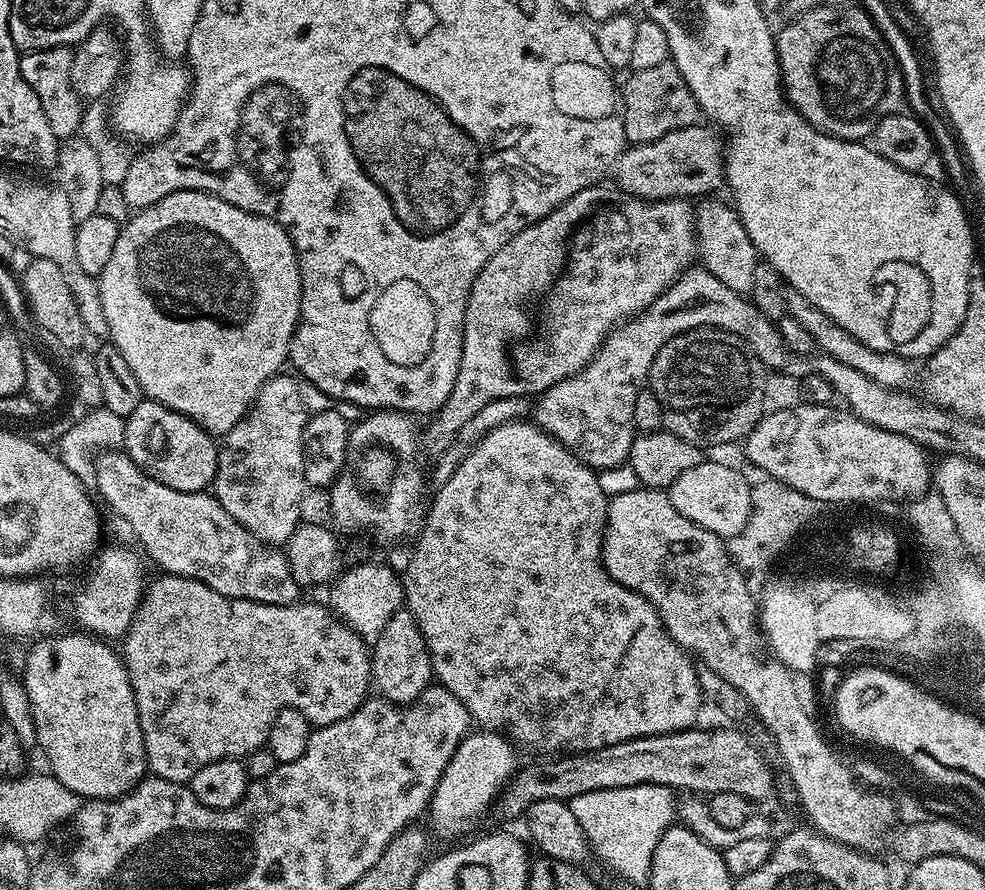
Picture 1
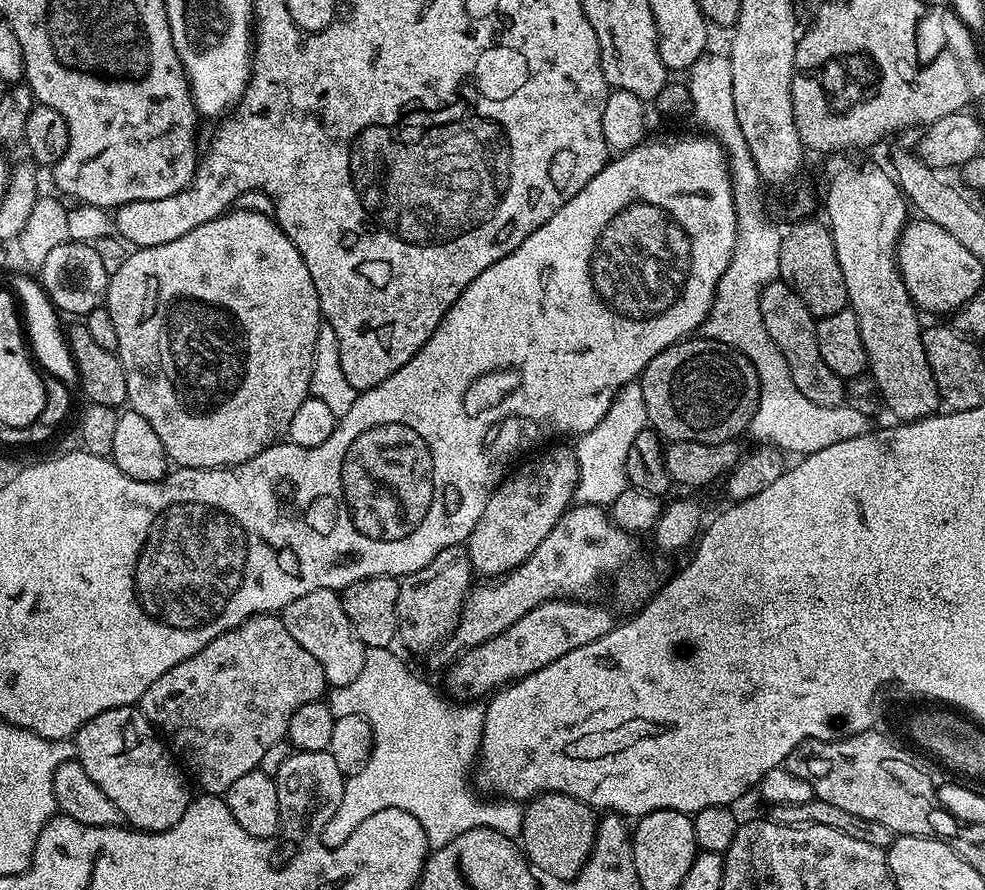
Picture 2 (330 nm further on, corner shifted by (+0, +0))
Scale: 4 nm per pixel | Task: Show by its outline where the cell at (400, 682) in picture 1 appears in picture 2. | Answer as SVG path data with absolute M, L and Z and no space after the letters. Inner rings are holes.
M455 544L438 554L422 570L400 580L398 590L398 640L412 652L427 654L444 643L460 621L466 593L473 587L474 569L464 544Z

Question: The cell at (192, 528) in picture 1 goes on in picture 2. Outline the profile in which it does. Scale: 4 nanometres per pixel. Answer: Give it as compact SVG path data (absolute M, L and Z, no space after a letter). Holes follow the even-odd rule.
M331 588L310 590L310 594L294 598L294 602L284 608L282 619L286 630L290 630L290 635L298 641L298 646L310 650L318 666L322 666L325 685L341 688L350 686L350 682L358 678L362 662L366 662L366 649L350 618L346 618L346 610L342 610L339 591Z

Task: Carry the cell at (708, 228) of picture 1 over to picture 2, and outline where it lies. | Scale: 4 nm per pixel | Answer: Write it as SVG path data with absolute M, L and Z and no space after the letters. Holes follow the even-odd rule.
M777 278L765 286L760 295L762 322L766 322L766 334L778 346L782 358L786 358L786 366L790 366L790 378L794 378L794 386L810 398L810 402L818 402L818 406L834 406L845 403L846 382L826 362L822 362L822 354L818 354L818 338L816 337L817 317L794 294L790 285Z

